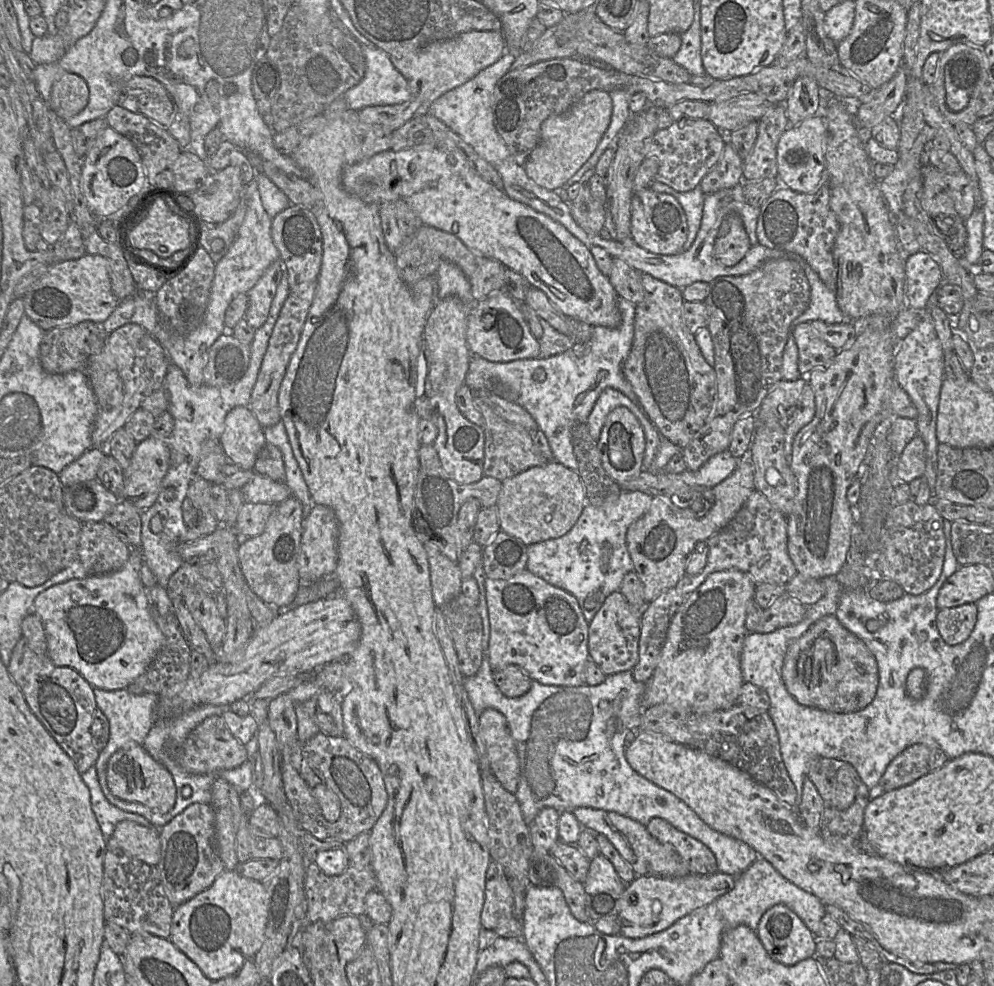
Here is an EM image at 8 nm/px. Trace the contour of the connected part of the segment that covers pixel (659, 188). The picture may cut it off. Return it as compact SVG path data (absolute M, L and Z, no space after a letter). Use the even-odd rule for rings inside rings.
M656 181L651 183L648 188L658 193L673 196L682 206L688 224L687 241L682 248L682 252L687 251L693 244L699 231L706 195L698 187L692 191L678 192L668 185Z

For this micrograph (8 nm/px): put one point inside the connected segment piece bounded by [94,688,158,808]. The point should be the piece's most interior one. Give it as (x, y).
(131, 717)

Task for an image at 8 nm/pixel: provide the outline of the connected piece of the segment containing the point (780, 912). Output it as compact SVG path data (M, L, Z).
M775 905L761 917L755 932L770 957L784 965L814 958L815 934L784 905Z

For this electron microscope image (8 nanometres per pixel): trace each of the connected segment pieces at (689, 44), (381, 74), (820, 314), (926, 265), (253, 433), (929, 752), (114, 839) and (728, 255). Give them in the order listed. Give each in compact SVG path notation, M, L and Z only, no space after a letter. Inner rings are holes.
M695 12L693 23L680 36L681 47L672 59L686 68L692 75L706 74L701 56L700 12Z
M350 36L360 46L365 60L365 74L356 86L342 96L349 107L358 111L368 106L407 102L410 99L408 82L394 67L390 55L369 47L357 36Z
M807 265L804 266L804 270L810 284L811 298L807 310L795 323L818 320L835 324L848 320L837 304L835 291L828 288L820 280L817 273L811 270Z
M923 250L905 258L905 301L915 310L928 307L931 295L940 286L943 274L939 264Z
M248 406L231 409L219 437L228 460L243 469L253 469L259 452L267 444L263 429Z
M913 744L896 756L878 782L884 791L892 791L913 783L920 777L940 769L949 761L938 746Z
M122 820L118 822L112 835L107 838L107 846L108 850L120 850L124 854L150 866L156 866L160 860L161 844L159 829L142 826L134 821Z
M737 213L729 214L718 231L714 244L714 257L723 266L739 263L753 245Z

